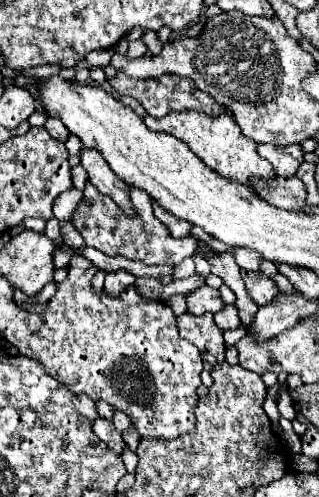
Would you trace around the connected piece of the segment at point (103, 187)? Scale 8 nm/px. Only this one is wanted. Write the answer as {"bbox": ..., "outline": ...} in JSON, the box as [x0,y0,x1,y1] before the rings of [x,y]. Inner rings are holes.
{"bbox":[80,149,132,215],"outline":[[[82,149],[80,165],[88,171],[90,183],[100,193],[112,197],[124,209],[124,213],[132,215],[128,185],[124,181],[120,181],[120,177],[116,177],[116,173],[112,173],[112,169],[108,169],[108,163],[104,161],[104,157],[100,157],[100,153],[96,153],[96,149]]]}

